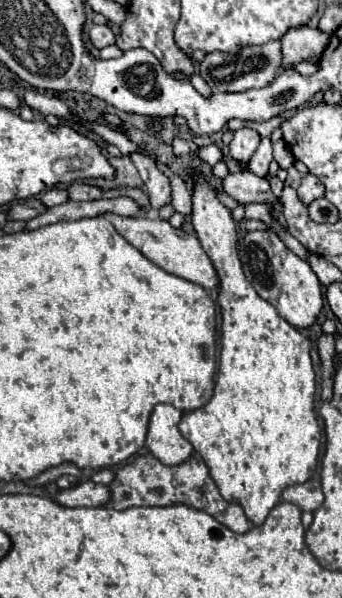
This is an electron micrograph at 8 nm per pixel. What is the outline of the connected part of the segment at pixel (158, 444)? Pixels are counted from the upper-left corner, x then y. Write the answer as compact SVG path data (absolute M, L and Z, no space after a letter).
M165 403L155 405L149 419L147 449L165 465L183 463L193 453L191 443L179 433L179 421L181 411Z

